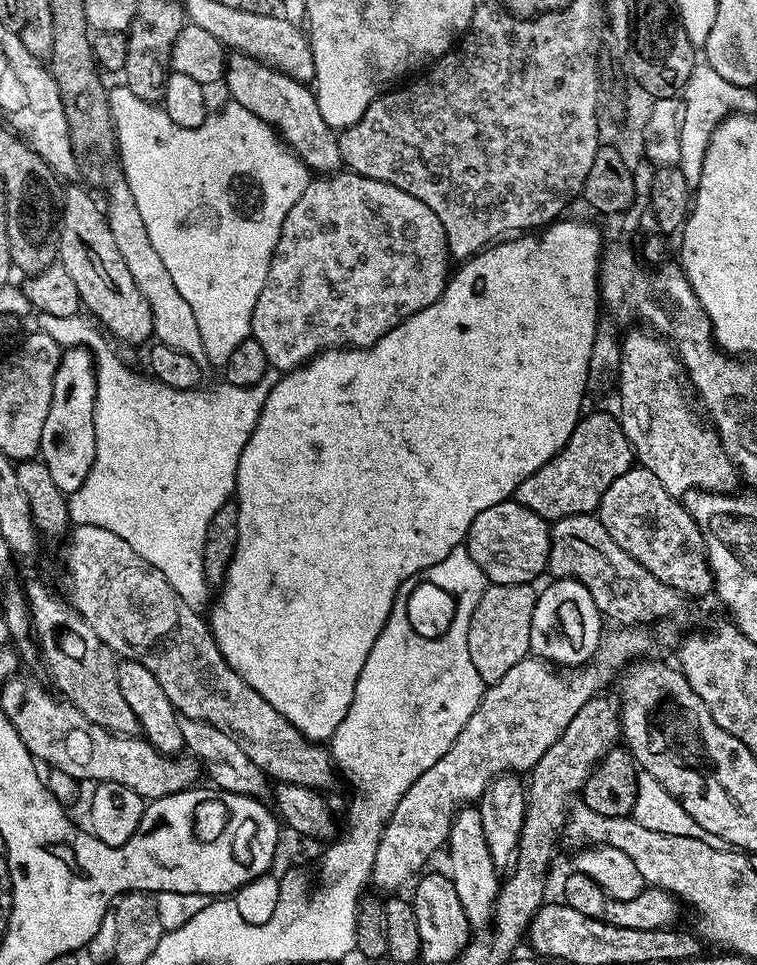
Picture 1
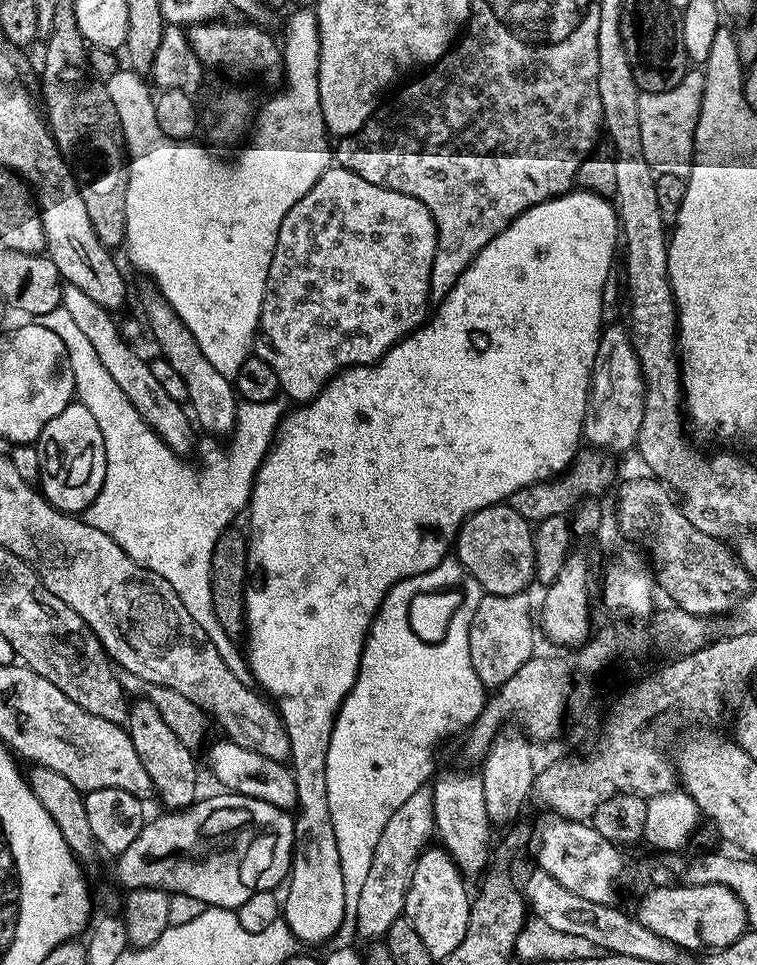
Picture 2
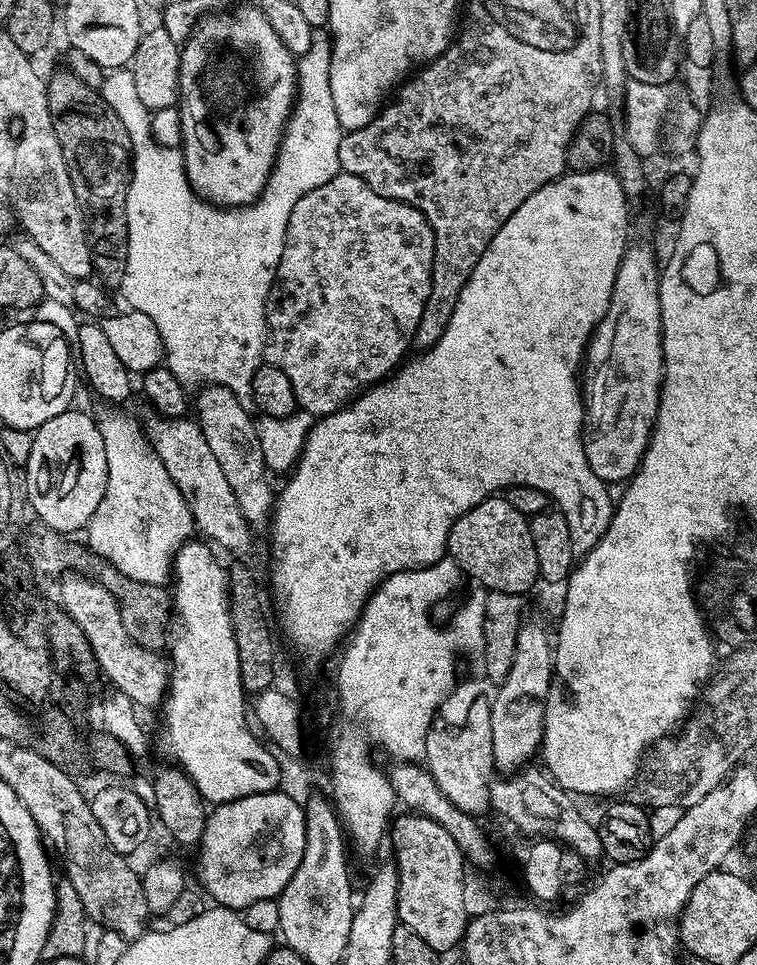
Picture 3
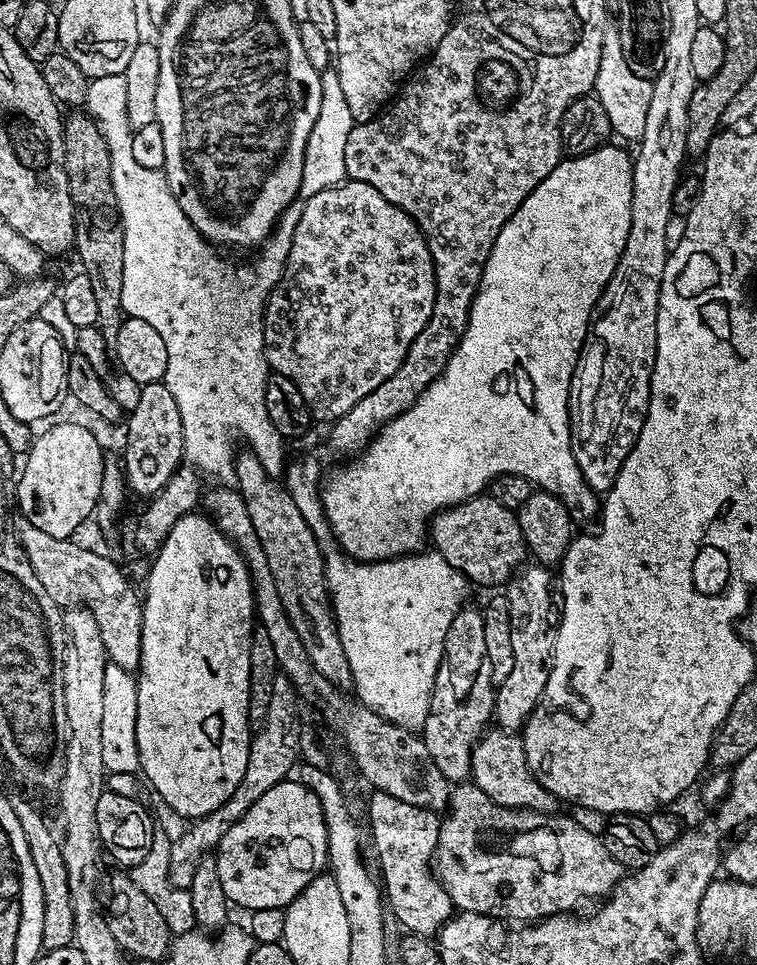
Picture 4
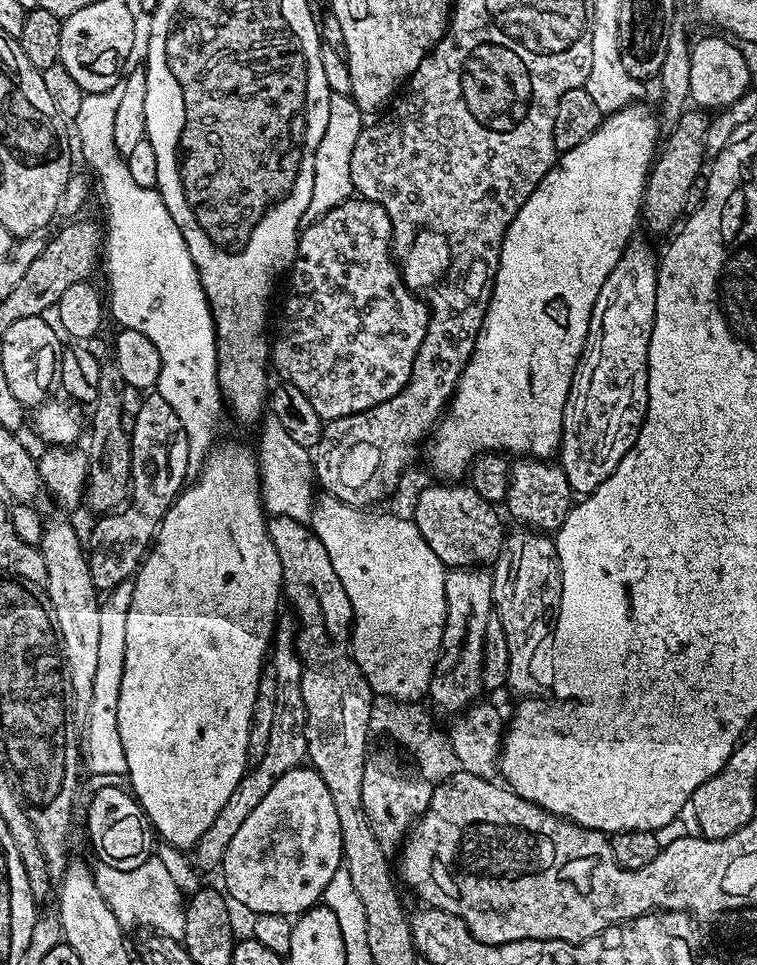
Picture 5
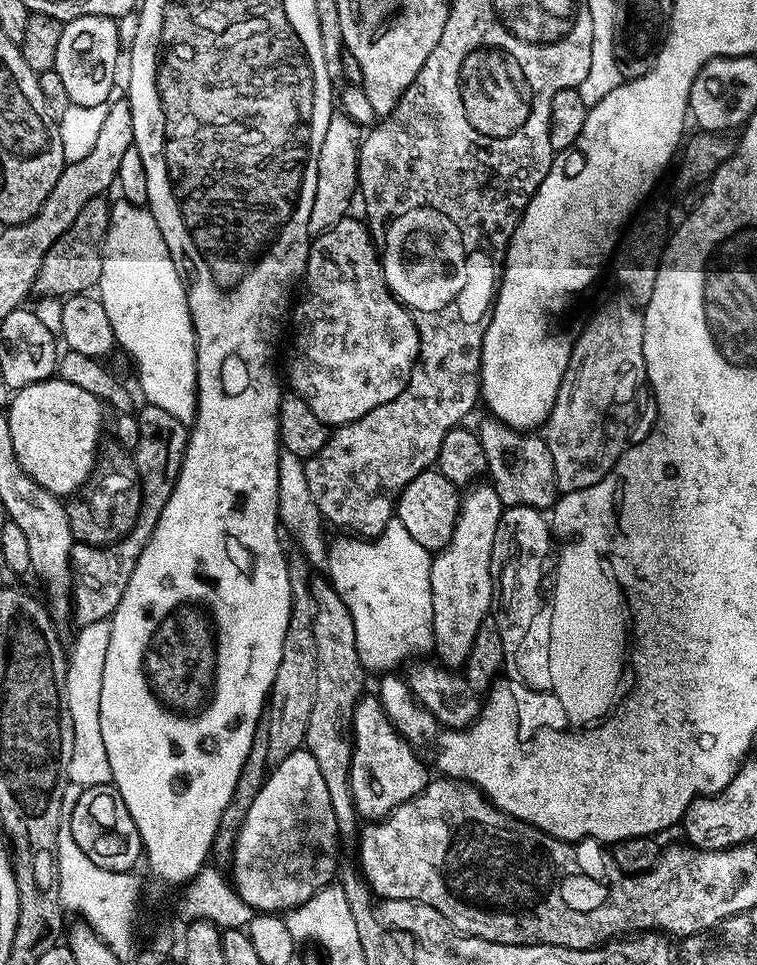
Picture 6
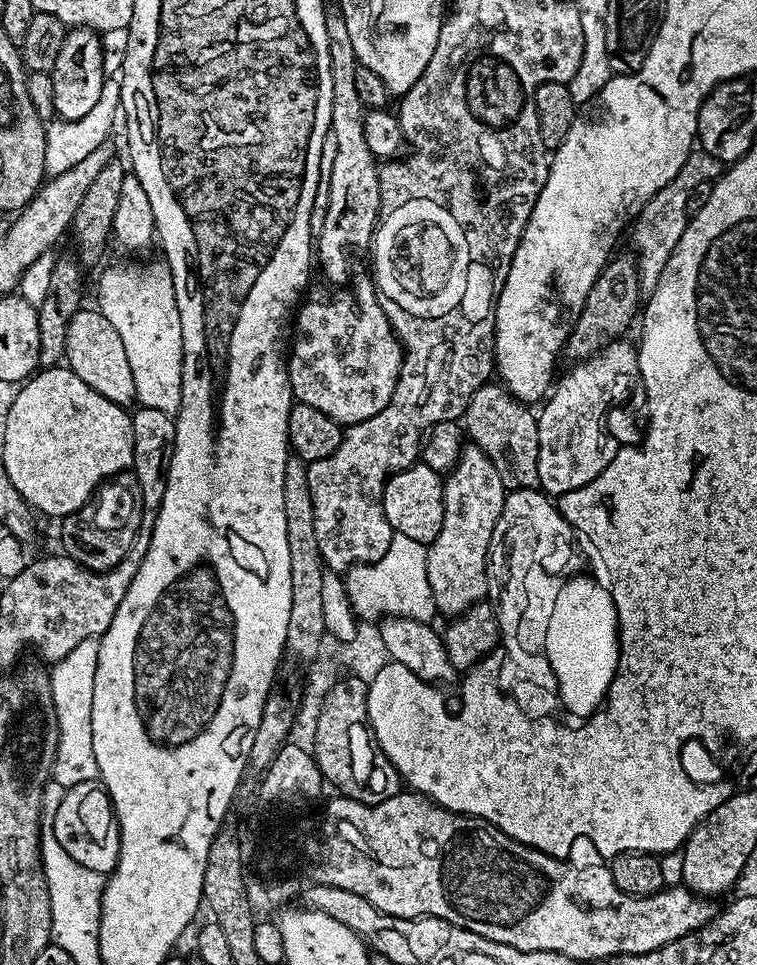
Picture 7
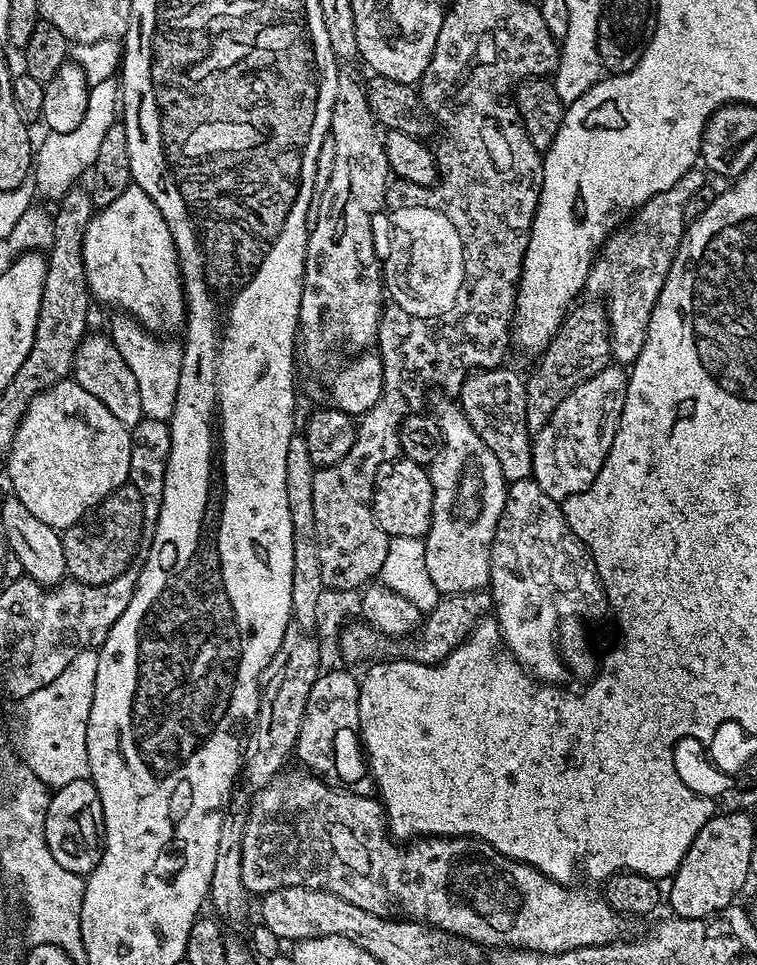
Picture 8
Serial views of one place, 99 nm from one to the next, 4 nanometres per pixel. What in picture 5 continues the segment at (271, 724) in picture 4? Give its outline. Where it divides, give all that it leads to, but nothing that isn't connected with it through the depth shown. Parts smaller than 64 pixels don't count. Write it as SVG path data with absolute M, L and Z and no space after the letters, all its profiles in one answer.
M281 615L276 621L276 630L270 645L270 667L274 670L274 678L278 686L278 698L274 702L274 726L270 726L270 742L266 746L266 754L262 754L262 762L251 765L245 771L244 777L238 782L234 794L226 798L226 806L218 810L218 818L210 822L210 830L202 834L202 838L194 846L196 864L204 872L212 872L224 863L224 855L230 847L230 841L242 822L246 822L254 806L274 790L274 782L282 778L290 770L301 767L308 755L306 746L306 706L302 702L302 662L296 652L296 623L295 615Z

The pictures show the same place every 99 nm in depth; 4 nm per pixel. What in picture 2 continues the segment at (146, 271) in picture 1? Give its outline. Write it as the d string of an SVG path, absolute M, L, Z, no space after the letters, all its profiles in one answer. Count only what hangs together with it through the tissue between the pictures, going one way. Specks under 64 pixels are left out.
M159 294L151 295L144 300L143 319L146 321L147 331L152 331L152 336L160 347L159 355L162 359L170 362L170 366L178 370L182 382L186 382L187 403L190 405L195 423L199 427L201 424L206 431L213 432L216 436L227 437L236 426L238 393L233 381L229 377L218 374L218 370L210 366L210 361L207 360L206 354L202 354L198 342L194 342L194 334L190 334L182 318L178 318L178 314L164 301L164 297Z

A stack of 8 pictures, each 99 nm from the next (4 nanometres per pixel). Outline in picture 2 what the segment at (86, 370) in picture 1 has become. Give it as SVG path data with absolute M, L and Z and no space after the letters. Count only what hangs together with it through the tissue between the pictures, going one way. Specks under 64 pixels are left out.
M78 402L69 403L43 427L36 445L41 495L65 514L83 513L101 489L106 470L105 442L90 410Z

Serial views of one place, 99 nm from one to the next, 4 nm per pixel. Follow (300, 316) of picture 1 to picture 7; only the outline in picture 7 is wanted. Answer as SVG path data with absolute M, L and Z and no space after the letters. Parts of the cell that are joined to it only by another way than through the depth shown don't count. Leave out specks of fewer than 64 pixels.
M371 279L360 280L356 284L356 304L360 309L356 312L356 325L352 328L352 308L348 304L343 304L340 300L308 300L305 299L299 305L298 311L294 316L294 332L296 328L296 341L291 341L290 355L287 357L288 381L292 387L292 395L297 401L306 406L314 406L314 410L322 410L322 414L326 414L330 418L334 418L341 426L357 424L363 420L374 418L374 414L378 414L380 410L388 402L391 395L394 394L394 388L398 384L400 371L403 368L404 349L401 348L400 341L393 331L391 325L388 324L387 318L383 314L383 310L376 304L376 290Z

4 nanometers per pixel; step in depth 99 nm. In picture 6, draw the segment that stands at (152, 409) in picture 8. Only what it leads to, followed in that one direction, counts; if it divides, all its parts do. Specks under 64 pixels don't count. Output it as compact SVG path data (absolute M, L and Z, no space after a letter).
M127 202L117 203L112 209L112 227L106 234L102 254L102 278L98 285L98 297L105 307L113 328L115 343L128 351L136 363L136 376L140 379L140 392L147 403L166 410L184 425L191 425L196 417L196 335L188 309L184 277L177 268L170 250L147 207Z

